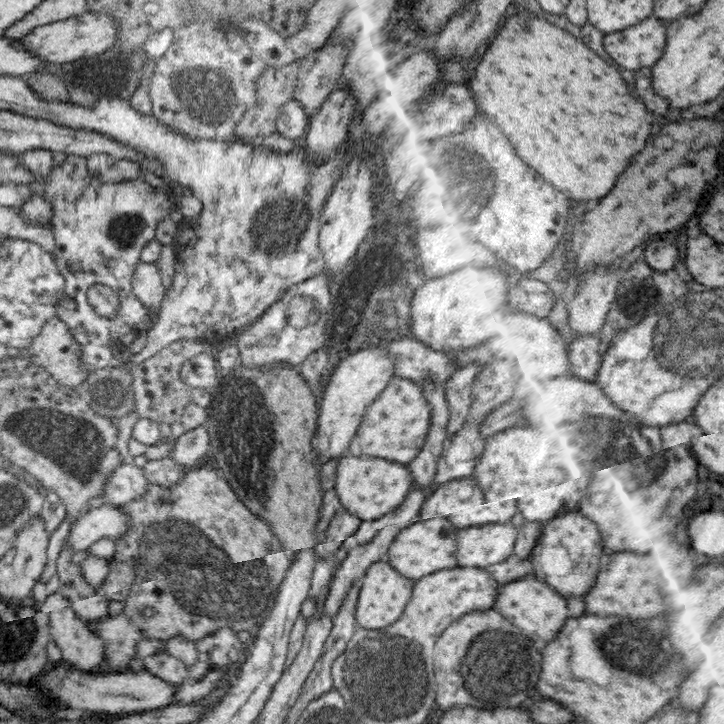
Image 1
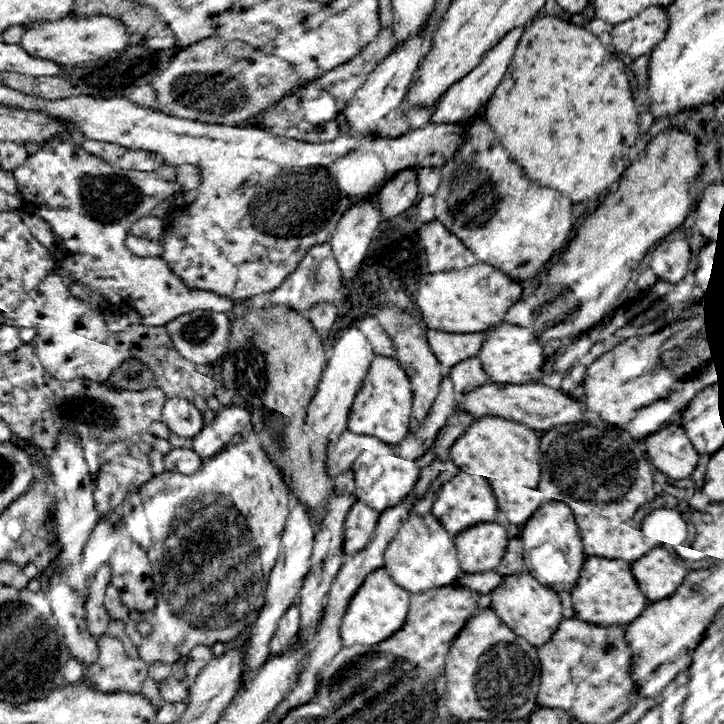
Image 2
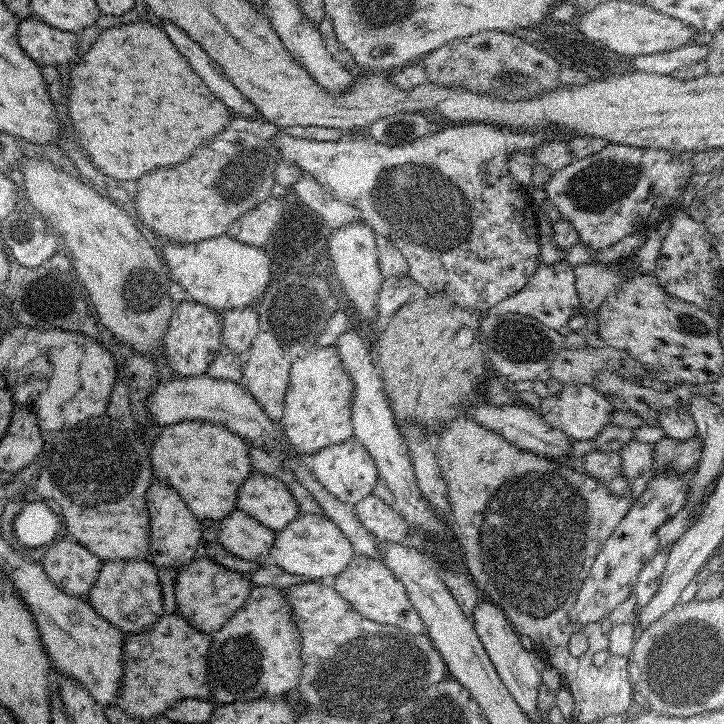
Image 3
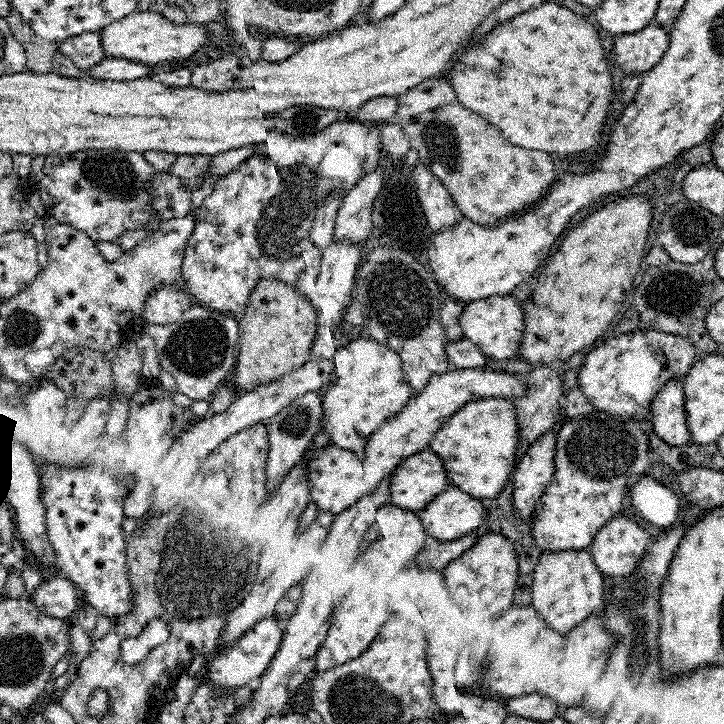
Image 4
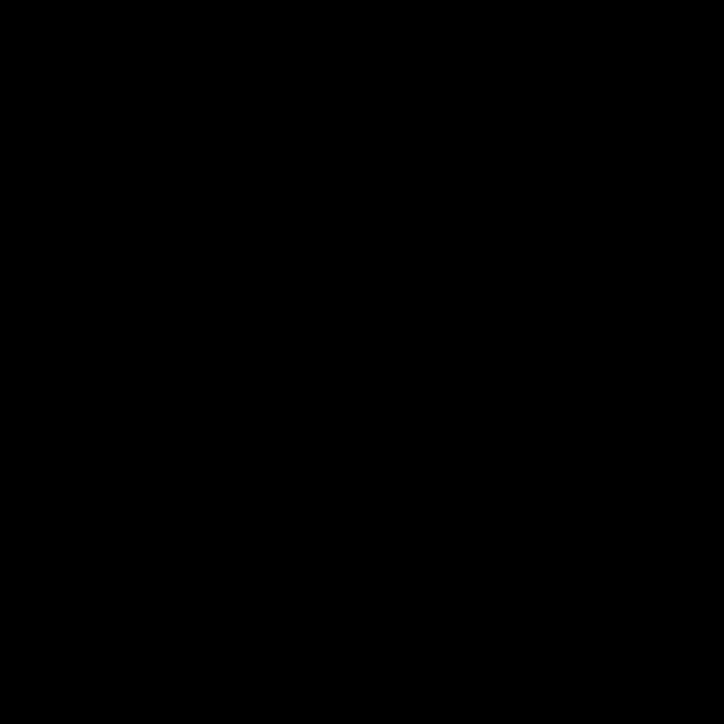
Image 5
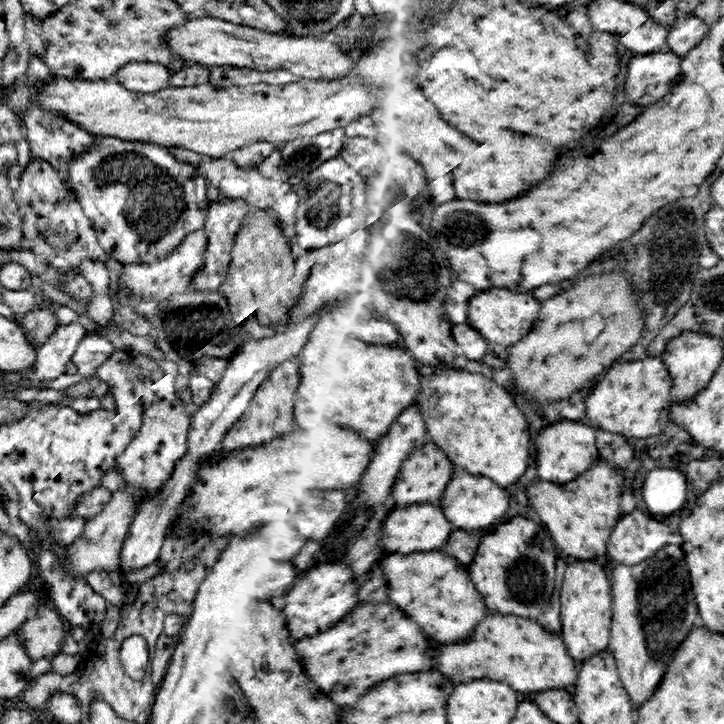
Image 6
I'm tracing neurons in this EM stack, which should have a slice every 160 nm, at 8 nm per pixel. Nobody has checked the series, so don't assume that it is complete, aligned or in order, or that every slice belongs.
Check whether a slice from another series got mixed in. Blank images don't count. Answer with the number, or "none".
none

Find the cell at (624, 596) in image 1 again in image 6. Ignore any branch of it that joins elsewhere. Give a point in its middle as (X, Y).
(586, 604)

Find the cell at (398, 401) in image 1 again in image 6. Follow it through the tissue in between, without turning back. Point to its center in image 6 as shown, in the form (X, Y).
(370, 384)

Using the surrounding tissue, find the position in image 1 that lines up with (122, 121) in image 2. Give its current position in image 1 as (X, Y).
(133, 124)

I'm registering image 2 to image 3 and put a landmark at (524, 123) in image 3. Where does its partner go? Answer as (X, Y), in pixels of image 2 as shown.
(195, 130)

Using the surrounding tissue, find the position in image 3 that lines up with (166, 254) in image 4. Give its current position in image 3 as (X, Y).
(549, 248)

